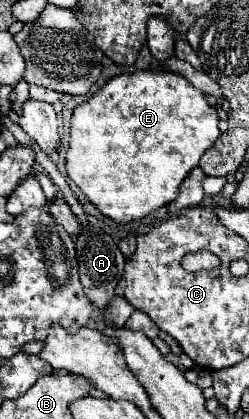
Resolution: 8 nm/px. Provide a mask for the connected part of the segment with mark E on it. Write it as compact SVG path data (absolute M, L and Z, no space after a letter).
M135 71L107 81L89 101L81 103L71 117L71 137L65 157L67 177L83 191L105 217L117 223L139 221L155 209L169 205L183 179L197 167L201 155L215 143L219 133L219 117L215 107L209 107L203 93L187 79L171 71Z

